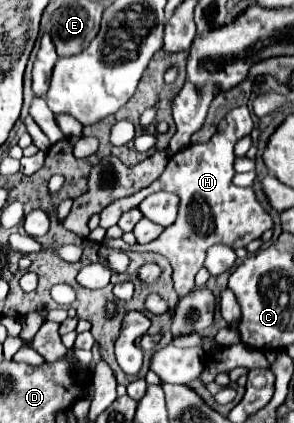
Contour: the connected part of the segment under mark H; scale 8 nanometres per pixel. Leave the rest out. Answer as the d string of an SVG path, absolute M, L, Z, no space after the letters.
M239 107L239 109L229 111L223 117L223 121L219 123L217 133L207 143L189 145L189 147L177 151L169 159L163 175L155 183L151 183L149 187L145 187L143 191L139 191L131 197L118 199L105 207L100 213L99 226L108 229L117 224L125 211L139 206L141 201L151 193L169 191L169 193L179 195L179 199L181 199L181 209L179 209L177 221L171 227L163 229L163 233L157 239L153 239L151 243L145 245L128 245L122 238L118 238L114 239L113 248L126 252L159 253L159 255L167 257L171 267L173 267L175 291L183 297L193 289L195 273L203 267L205 251L209 247L223 243L223 245L229 245L231 249L239 249L239 247L245 247L247 243L259 239L267 229L271 229L273 221L271 221L269 213L255 199L253 189L241 189L241 187L235 187L231 183L231 179L235 175L235 171L233 171L233 159L235 159L233 147L241 137L249 135L251 129L253 129L253 121L251 121L247 107Z

